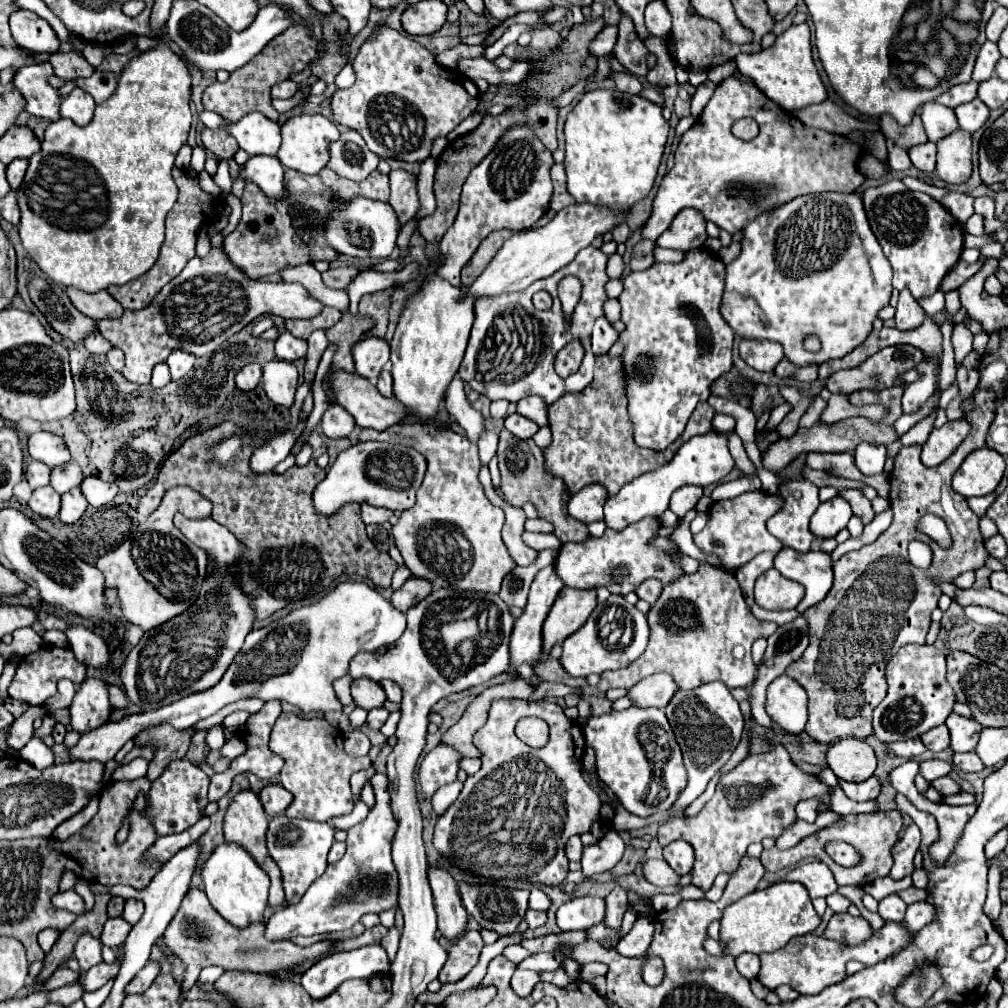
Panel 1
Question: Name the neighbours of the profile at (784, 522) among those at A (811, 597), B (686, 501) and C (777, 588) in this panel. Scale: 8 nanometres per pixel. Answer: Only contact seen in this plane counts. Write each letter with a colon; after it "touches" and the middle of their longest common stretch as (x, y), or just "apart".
A: touches (797, 551)
B: apart
C: apart

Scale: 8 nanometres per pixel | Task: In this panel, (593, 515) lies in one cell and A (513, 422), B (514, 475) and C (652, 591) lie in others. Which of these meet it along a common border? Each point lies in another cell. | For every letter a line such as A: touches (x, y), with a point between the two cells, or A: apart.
A: apart
B: touches (572, 516)
C: apart

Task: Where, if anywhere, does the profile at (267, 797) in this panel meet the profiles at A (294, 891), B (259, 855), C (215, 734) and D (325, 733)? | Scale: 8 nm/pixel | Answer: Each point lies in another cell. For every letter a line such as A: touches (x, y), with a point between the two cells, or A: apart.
A: touches (277, 814)
B: touches (263, 807)
C: apart
D: touches (289, 792)

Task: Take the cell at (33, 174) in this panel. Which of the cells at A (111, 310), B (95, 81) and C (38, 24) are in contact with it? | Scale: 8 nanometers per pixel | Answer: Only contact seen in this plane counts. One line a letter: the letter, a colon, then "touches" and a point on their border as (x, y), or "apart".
A: touches (84, 290)
B: touches (112, 94)
C: apart

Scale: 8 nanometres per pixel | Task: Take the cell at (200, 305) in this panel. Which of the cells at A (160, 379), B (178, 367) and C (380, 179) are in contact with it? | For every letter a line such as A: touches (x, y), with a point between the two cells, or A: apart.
A: touches (153, 369)
B: touches (182, 350)
C: touches (237, 267)

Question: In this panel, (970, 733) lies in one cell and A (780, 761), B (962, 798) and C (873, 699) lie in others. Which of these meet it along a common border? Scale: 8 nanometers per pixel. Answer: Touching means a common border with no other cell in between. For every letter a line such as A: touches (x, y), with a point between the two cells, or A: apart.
A: apart
B: apart
C: apart

